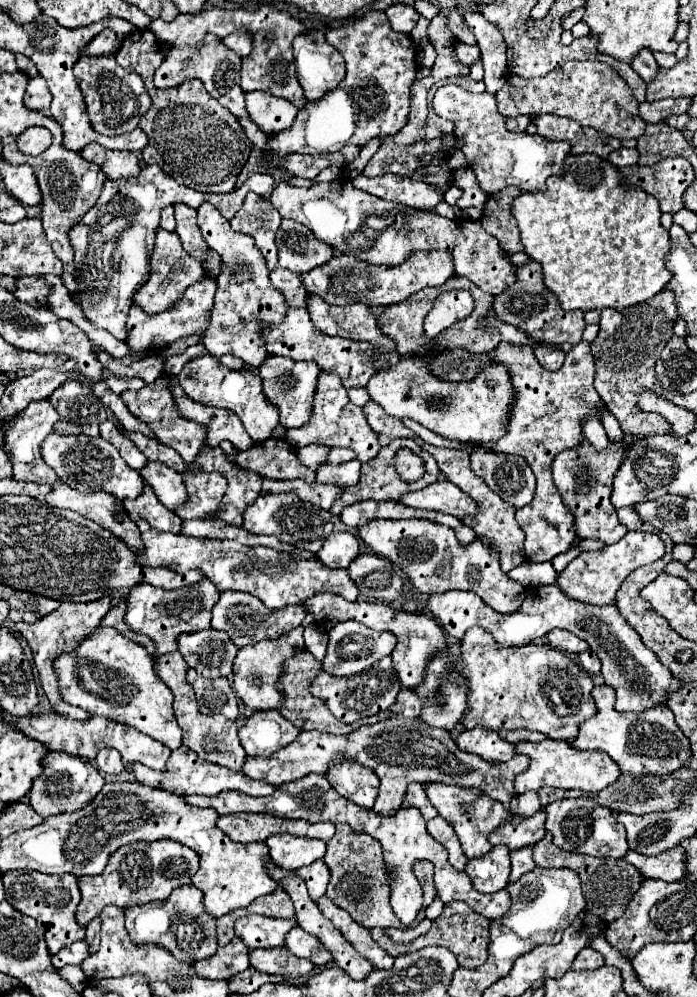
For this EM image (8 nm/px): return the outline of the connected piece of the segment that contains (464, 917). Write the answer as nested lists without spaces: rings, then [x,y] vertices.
[[[452,901],[452,903],[446,903],[444,913],[442,913],[438,919],[432,921],[430,930],[416,939],[414,943],[396,945],[396,943],[392,943],[392,941],[384,935],[384,929],[370,929],[370,935],[372,935],[372,939],[374,939],[388,955],[392,955],[394,959],[400,957],[400,955],[406,955],[406,953],[412,953],[412,951],[418,951],[424,947],[442,946],[450,949],[450,951],[456,955],[460,967],[474,969],[474,967],[480,967],[480,965],[486,961],[486,957],[488,957],[488,953],[486,953],[486,951],[488,951],[488,943],[490,943],[490,939],[488,939],[488,925],[490,925],[490,921],[488,921],[486,917],[482,917],[480,913],[472,911],[466,903],[462,903],[462,901]]]

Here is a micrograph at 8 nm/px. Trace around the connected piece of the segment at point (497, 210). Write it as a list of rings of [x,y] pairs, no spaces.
[[[506,187],[504,191],[490,195],[480,219],[482,227],[500,241],[500,247],[506,253],[524,251],[524,245],[520,243],[516,219],[512,215],[512,199],[518,195],[520,195],[518,187]]]

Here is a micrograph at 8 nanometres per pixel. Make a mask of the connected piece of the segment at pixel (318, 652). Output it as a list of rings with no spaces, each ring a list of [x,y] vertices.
[[[310,625],[304,629],[304,643],[306,643],[306,649],[322,662],[326,655],[328,637],[324,629],[316,627],[316,625]]]

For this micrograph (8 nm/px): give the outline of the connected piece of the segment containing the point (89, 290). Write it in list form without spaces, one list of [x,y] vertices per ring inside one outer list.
[[[150,165],[144,167],[142,173],[138,177],[132,179],[122,179],[122,181],[106,181],[100,199],[96,201],[96,205],[80,219],[80,223],[76,223],[76,227],[72,227],[72,231],[68,233],[70,243],[72,243],[72,251],[74,251],[74,267],[76,267],[76,299],[74,303],[82,307],[86,319],[100,329],[106,329],[108,333],[112,333],[118,341],[126,341],[126,317],[132,305],[132,297],[134,291],[148,279],[150,275],[150,253],[154,247],[154,231],[158,229],[160,223],[160,211],[168,205],[176,205],[176,203],[184,203],[188,207],[200,207],[204,201],[212,203],[228,221],[234,219],[236,211],[242,207],[246,193],[254,192],[258,195],[267,195],[272,192],[274,187],[274,179],[268,173],[254,173],[250,175],[238,189],[218,195],[218,193],[200,193],[196,189],[178,185],[176,179],[172,179],[170,175],[166,175],[160,167]]]

